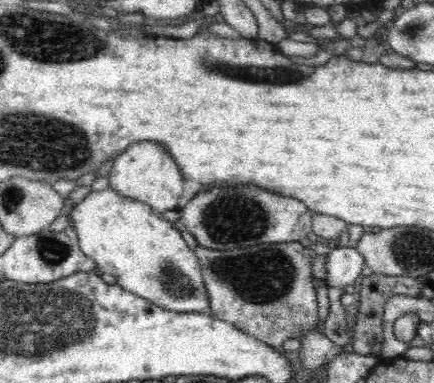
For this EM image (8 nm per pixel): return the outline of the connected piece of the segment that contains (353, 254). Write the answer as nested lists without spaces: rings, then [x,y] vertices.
[[[334,247],[327,256],[325,267],[327,287],[345,288],[353,284],[355,279],[363,273],[365,257],[357,251],[357,248]]]

